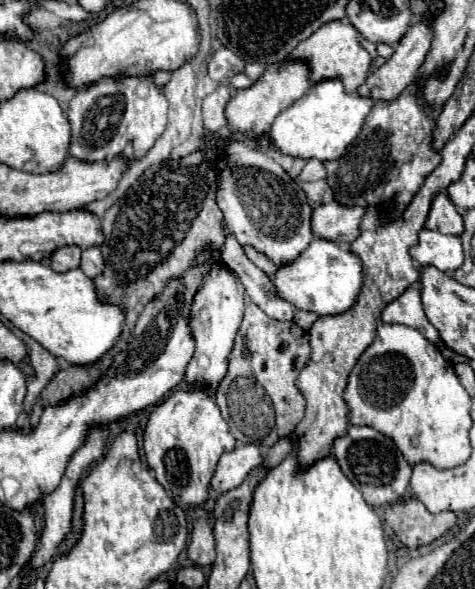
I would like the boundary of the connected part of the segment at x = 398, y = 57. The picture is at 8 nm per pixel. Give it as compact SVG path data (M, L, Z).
M425 22L411 26L407 34L401 38L393 56L379 70L371 72L363 86L359 86L357 90L359 96L371 96L371 100L395 100L395 96L399 96L399 92L403 92L403 88L407 88L407 84L411 84L411 80L415 78L419 66L425 60L429 46L431 46L431 28Z

